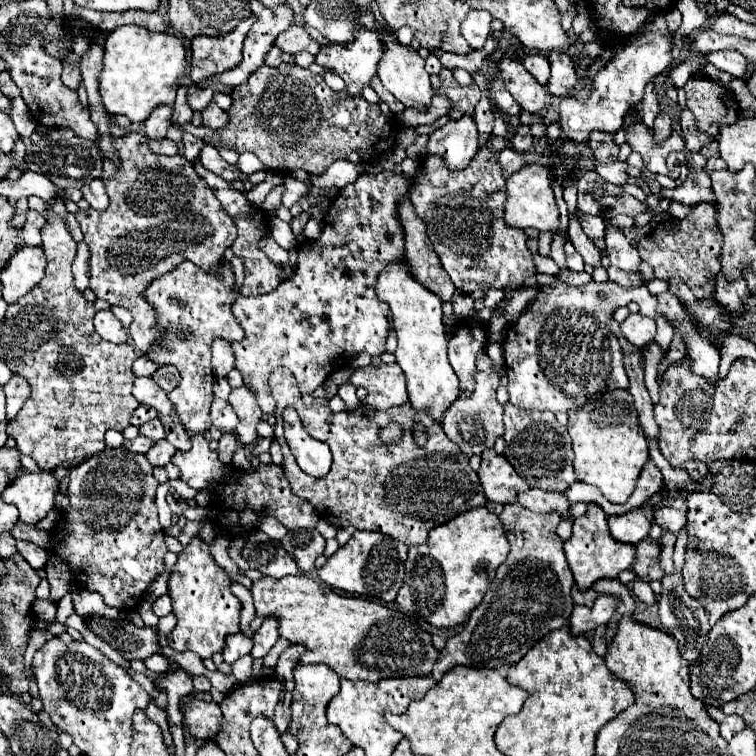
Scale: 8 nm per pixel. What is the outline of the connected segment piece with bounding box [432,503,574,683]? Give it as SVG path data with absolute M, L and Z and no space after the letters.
M517 503L506 504L500 521L504 523L510 553L498 567L496 579L482 603L472 611L466 625L446 641L432 669L438 683L446 671L456 665L476 669L508 669L518 663L548 631L568 623L572 613L570 589L574 585L572 571L566 563L562 541L556 535L561 518L556 513L535 513Z

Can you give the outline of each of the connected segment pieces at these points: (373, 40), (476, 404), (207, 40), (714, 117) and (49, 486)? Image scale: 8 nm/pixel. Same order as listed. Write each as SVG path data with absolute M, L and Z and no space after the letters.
M356 27L354 41L346 45L322 45L320 53L316 55L316 63L336 71L344 79L346 91L350 95L362 95L362 89L370 83L372 75L376 75L382 51L384 45L376 31Z
M486 353L478 355L476 361L476 389L466 395L460 397L458 401L452 403L452 407L444 413L444 421L442 427L446 431L446 435L450 437L452 443L456 443L460 447L462 453L466 453L468 457L472 455L482 455L482 451L494 447L494 441L502 435L504 431L504 407L498 403L496 399L496 389L500 385L498 375L492 371L490 365L490 357Z
M250 15L228 35L192 39L190 79L194 83L200 83L210 75L236 67L242 61L242 45L252 25L254 17Z
M690 77L684 91L686 107L694 113L698 129L706 135L716 137L718 125L734 123L738 119L738 103L724 85L718 85L712 79Z
M52 471L24 473L4 489L2 499L18 507L24 523L38 523L54 507L58 485Z

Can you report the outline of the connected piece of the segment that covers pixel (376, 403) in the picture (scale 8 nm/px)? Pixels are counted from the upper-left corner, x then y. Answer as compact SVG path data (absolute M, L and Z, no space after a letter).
M396 363L380 365L380 367L372 367L372 365L360 367L352 373L350 383L366 387L368 389L366 405L378 411L386 411L394 405L402 405L408 401L406 379Z

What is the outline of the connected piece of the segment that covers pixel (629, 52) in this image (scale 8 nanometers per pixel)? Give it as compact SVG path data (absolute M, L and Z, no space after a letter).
M658 31L628 39L624 53L616 55L604 69L596 73L596 77L592 79L590 95L584 103L580 103L576 97L564 97L560 101L560 127L564 135L574 143L588 143L592 131L602 131L602 133L620 131L628 109L640 103L646 83L674 65L670 51L672 51L672 43Z

